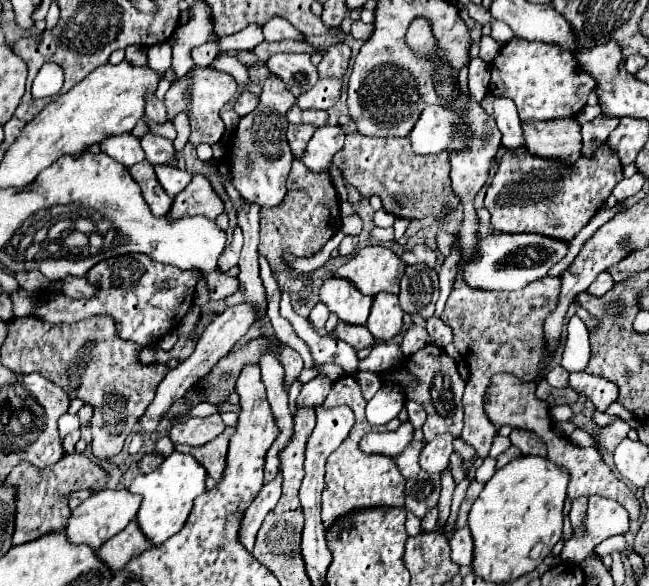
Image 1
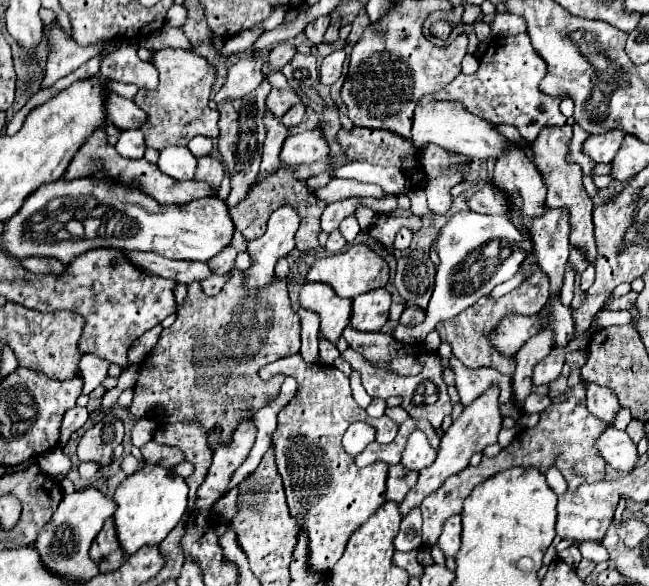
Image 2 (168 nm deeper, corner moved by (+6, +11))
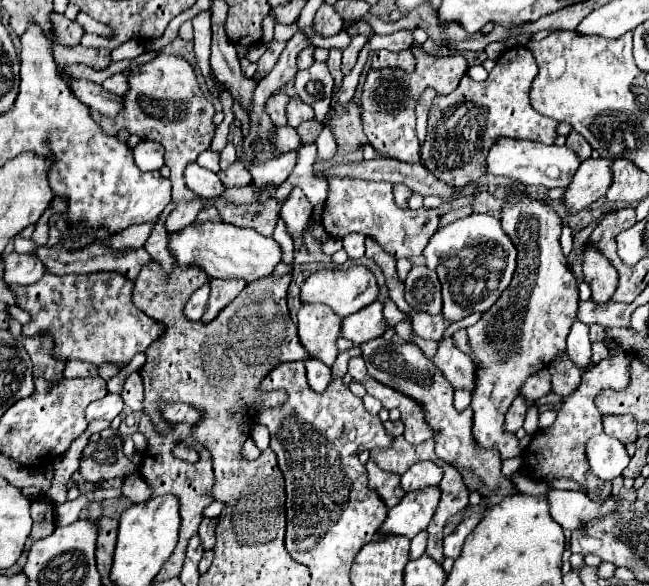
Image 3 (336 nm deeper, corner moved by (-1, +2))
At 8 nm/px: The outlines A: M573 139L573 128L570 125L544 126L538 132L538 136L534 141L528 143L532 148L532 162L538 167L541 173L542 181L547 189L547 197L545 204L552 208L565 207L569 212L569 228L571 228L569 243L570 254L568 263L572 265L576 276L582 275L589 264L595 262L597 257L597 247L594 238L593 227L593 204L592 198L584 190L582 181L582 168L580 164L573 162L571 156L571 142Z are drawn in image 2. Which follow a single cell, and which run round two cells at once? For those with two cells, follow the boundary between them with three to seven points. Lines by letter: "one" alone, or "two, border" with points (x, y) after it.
A: two, border (571, 245), (573, 244), (578, 247), (589, 263)

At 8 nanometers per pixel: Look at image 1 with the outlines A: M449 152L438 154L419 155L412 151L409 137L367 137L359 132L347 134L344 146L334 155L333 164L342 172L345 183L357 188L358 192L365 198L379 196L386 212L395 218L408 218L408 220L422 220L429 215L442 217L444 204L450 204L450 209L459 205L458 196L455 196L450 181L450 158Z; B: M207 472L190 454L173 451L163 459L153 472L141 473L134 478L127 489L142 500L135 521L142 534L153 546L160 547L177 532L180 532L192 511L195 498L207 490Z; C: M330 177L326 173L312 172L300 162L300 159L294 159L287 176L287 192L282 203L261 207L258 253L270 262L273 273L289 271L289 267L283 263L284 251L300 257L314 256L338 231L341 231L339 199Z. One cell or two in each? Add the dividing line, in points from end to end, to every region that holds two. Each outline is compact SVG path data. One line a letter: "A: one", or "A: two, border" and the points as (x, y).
A: one
B: one
C: one

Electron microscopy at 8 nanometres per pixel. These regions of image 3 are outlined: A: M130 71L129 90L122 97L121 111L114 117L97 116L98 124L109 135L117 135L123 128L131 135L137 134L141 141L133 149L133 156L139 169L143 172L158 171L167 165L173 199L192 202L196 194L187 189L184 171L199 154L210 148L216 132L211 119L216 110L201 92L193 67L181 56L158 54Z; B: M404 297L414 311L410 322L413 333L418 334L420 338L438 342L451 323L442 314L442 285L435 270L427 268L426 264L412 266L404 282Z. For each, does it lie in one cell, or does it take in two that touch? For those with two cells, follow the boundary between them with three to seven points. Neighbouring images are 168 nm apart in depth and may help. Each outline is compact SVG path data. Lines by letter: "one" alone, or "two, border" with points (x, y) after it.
A: two, border (141, 139), (156, 141), (162, 147), (164, 164)
B: two, border (414, 313), (417, 311), (431, 314), (441, 313)

